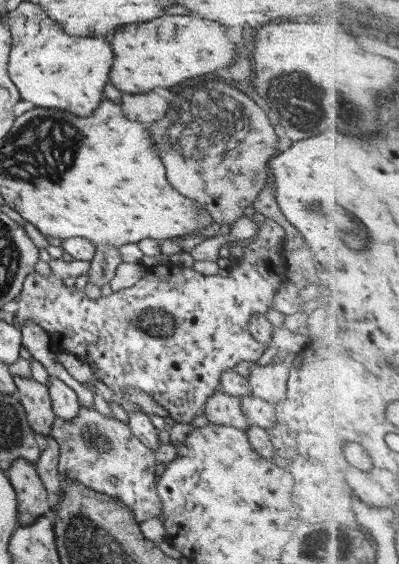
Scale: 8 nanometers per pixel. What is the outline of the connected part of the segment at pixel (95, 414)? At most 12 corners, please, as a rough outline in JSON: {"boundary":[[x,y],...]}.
{"boundary":[[95,408],[56,417],[66,483],[157,517],[154,473],[177,454],[151,450]]}

